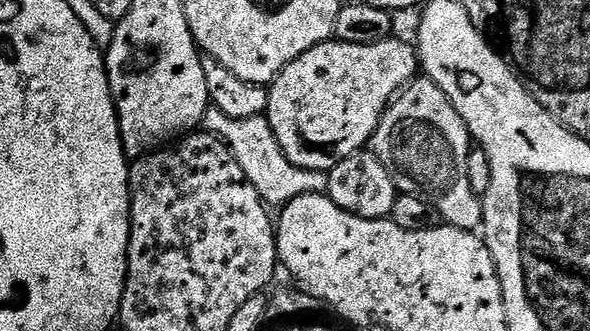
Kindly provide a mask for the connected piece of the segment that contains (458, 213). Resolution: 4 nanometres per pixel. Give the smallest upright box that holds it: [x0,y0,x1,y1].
[371,76,485,231]

